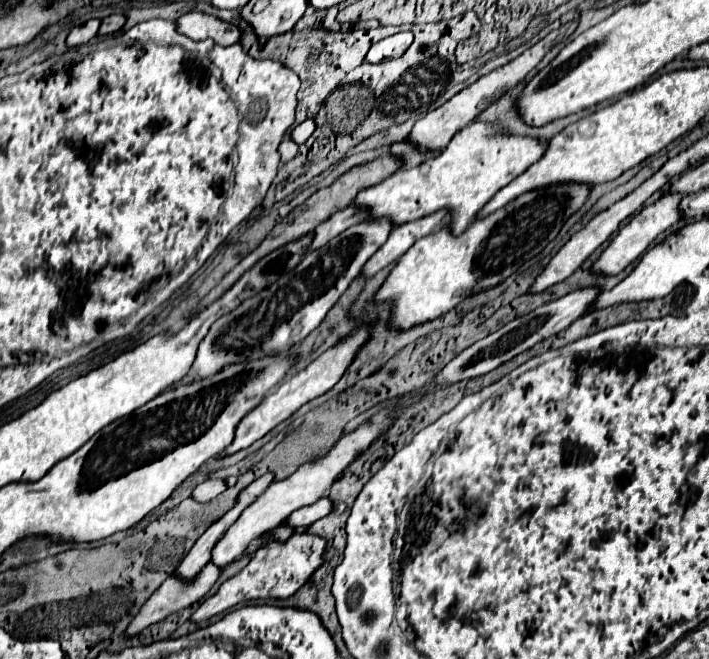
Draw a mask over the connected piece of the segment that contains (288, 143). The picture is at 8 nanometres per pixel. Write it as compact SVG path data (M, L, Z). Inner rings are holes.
M289 134L283 136L283 142L279 144L279 152L281 152L281 162L283 162L283 164L295 158L295 154L297 154L297 144L289 138Z

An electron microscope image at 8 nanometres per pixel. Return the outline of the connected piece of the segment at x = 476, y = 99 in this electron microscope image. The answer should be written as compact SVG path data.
M539 40L535 46L531 46L529 50L525 50L521 56L517 56L517 58L511 60L509 64L505 64L505 66L501 66L501 68L497 68L497 70L485 74L485 76L481 76L477 82L473 82L471 86L467 86L465 90L461 90L459 94L455 94L449 102L445 102L445 104L439 106L437 110L429 112L425 118L421 118L421 120L413 126L413 130L411 130L411 134L409 134L409 140L417 142L417 144L423 146L423 148L443 150L443 148L451 142L451 138L453 138L463 126L471 124L491 102L495 102L499 96L507 94L511 88L515 88L519 82L523 82L525 76L527 76L527 74L543 60L543 56L553 48L553 44L555 44L555 42Z

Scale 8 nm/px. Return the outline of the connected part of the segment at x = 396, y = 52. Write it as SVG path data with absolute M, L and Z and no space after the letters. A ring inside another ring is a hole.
M399 32L399 34L393 34L389 38L383 38L379 42L375 42L365 60L367 62L381 62L381 60L389 60L389 58L399 58L405 54L405 50L411 46L413 42L413 34L411 32Z

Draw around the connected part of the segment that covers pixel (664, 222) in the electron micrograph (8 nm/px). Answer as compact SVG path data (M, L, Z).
M675 192L675 194L667 194L667 196L661 196L655 204L651 204L651 206L645 206L627 226L623 226L621 230L619 230L619 234L613 238L613 242L605 248L605 252L601 254L601 258L593 264L593 270L595 272L601 272L601 274L619 274L627 264L631 264L633 260L637 260L645 250L647 250L647 246L661 234L661 232L665 232L667 228L671 228L673 224L677 224L679 222L679 214L681 214L681 210L679 210L679 204L681 204L681 200L685 198L685 194L681 194L681 192Z

